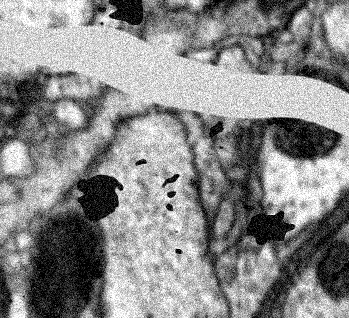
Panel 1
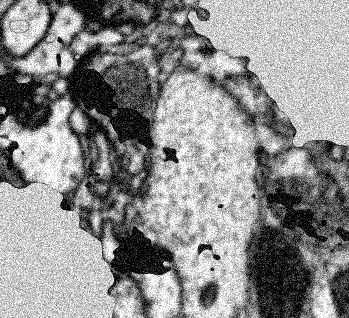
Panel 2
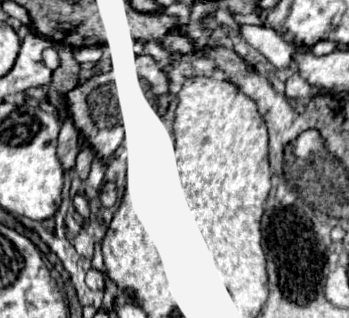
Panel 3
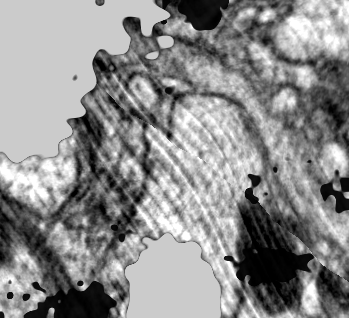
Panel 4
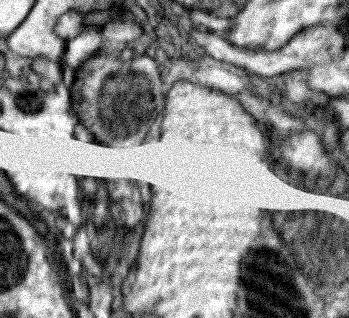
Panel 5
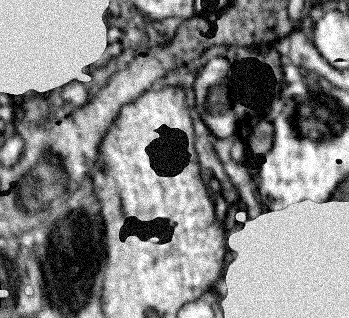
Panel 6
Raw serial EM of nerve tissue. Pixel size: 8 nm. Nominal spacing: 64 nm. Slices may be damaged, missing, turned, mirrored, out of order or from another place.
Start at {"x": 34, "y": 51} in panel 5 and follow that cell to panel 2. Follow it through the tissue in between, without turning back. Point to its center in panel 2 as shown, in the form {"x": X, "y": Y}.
{"x": 49, "y": 55}

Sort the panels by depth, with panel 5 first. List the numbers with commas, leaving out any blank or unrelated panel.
5, 2, 3, 6, 4, 1

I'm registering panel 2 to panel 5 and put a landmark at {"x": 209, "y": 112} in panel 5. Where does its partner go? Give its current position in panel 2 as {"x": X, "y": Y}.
{"x": 204, "y": 110}

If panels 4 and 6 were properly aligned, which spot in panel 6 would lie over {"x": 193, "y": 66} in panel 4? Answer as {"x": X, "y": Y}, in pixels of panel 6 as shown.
{"x": 163, "y": 58}

